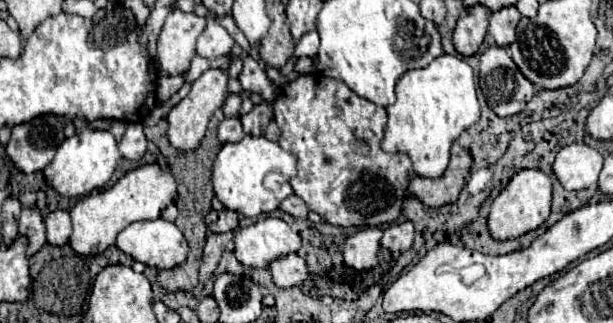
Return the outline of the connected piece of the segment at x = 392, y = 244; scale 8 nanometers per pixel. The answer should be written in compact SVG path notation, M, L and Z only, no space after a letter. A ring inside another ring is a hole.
M411 221L395 223L395 225L385 227L381 245L387 247L387 249L393 253L393 259L397 259L403 251L411 249L413 237L415 237L415 229L413 229L413 223L411 223Z

